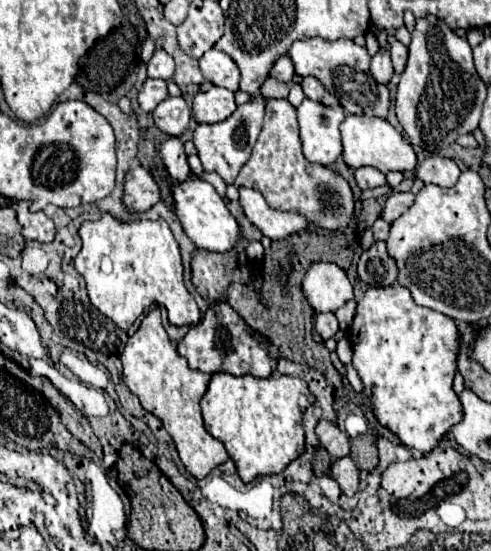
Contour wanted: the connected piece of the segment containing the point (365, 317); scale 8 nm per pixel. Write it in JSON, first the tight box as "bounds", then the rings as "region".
{"bounds":[346,284,462,454],"region":[[[392,284],[392,286],[386,286],[386,288],[368,288],[364,298],[358,302],[356,306],[356,316],[354,316],[354,322],[348,326],[346,330],[346,338],[350,340],[352,344],[352,364],[360,376],[360,380],[364,382],[364,396],[366,400],[370,402],[372,406],[372,412],[374,416],[378,418],[378,422],[388,428],[392,434],[396,434],[404,446],[408,446],[410,450],[418,450],[422,454],[428,454],[432,452],[438,442],[442,440],[442,436],[452,428],[452,424],[458,424],[460,418],[462,418],[462,406],[460,406],[460,400],[458,400],[458,394],[454,392],[452,388],[452,382],[454,382],[454,376],[456,376],[456,358],[458,358],[458,348],[460,348],[460,334],[458,334],[458,328],[456,328],[456,322],[440,312],[434,312],[430,308],[424,308],[424,306],[418,306],[412,296],[410,296],[410,290],[400,286],[400,284]]]}

